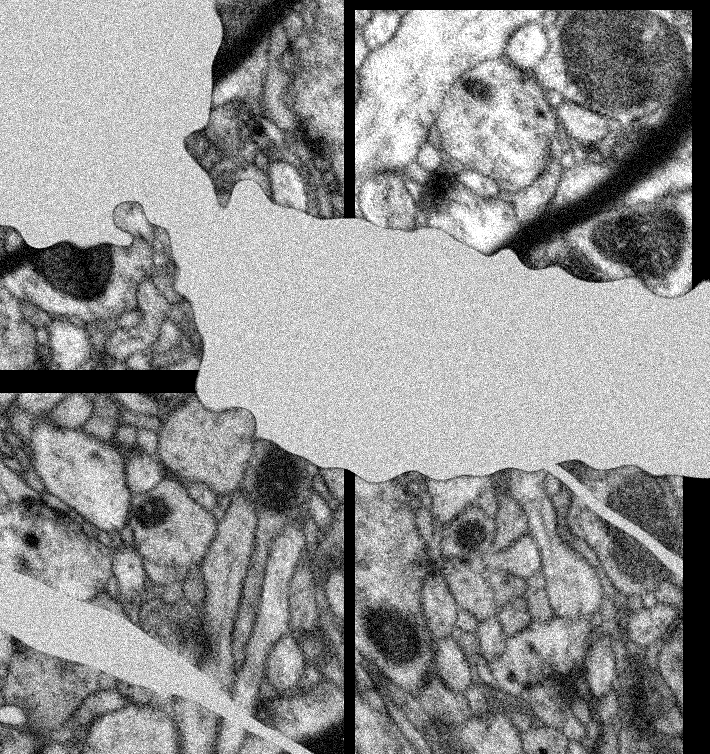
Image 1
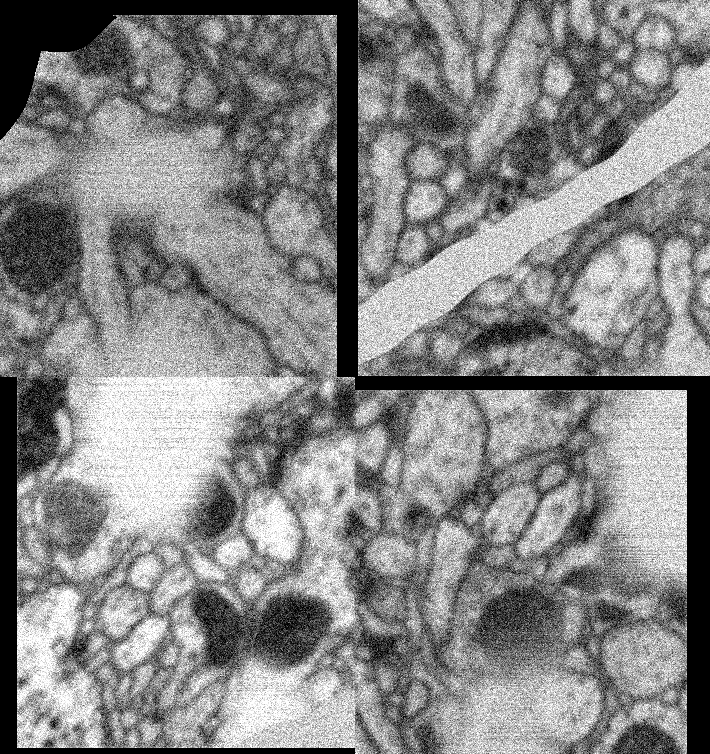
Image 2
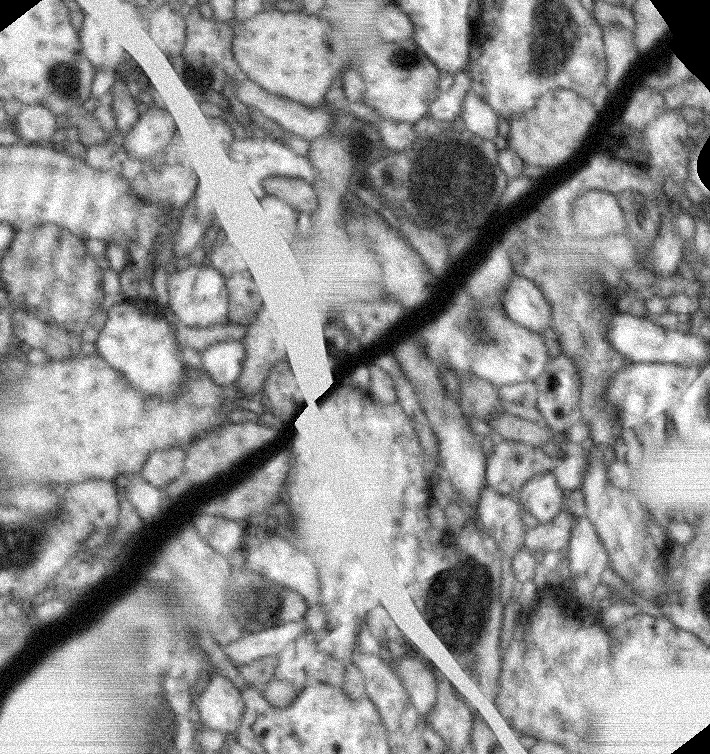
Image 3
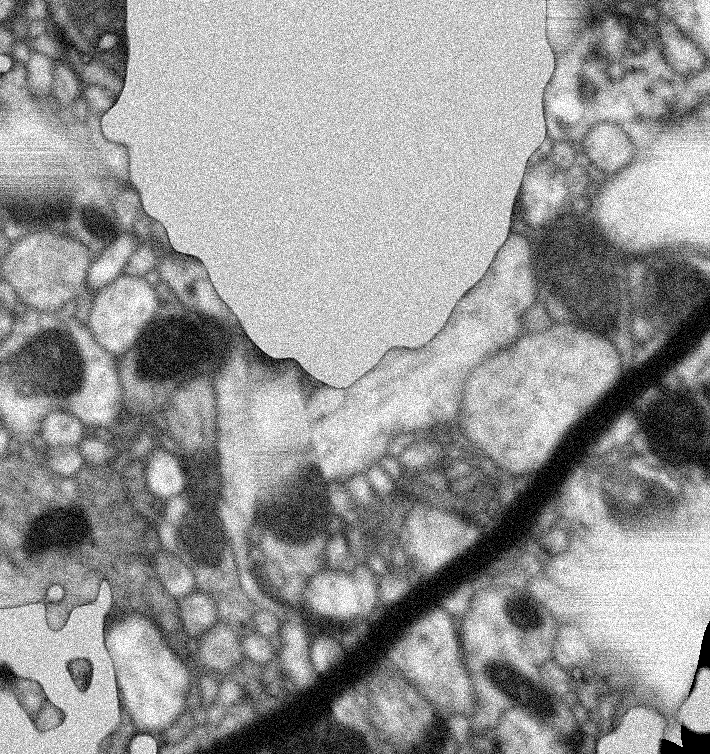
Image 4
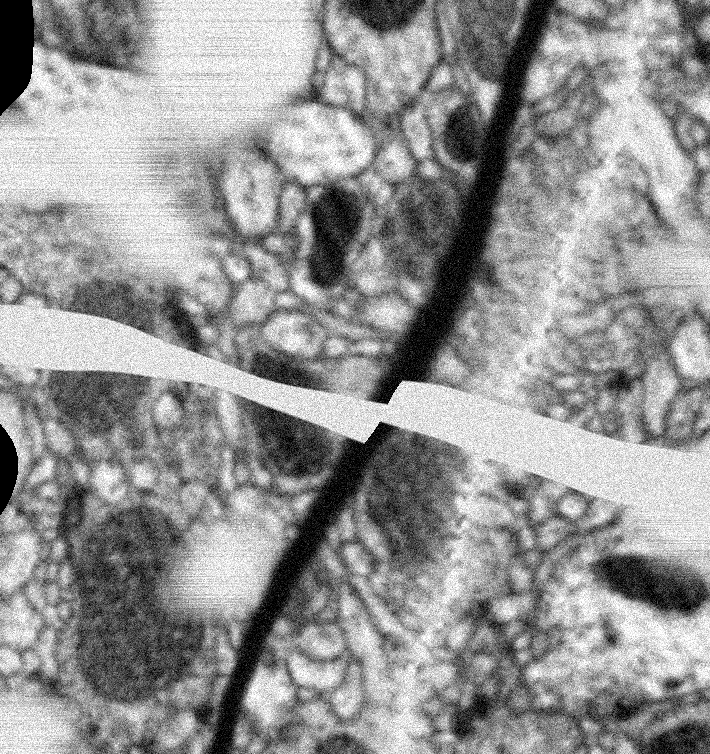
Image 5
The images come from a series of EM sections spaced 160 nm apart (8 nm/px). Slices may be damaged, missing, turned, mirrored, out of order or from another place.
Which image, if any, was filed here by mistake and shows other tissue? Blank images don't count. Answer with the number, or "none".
5

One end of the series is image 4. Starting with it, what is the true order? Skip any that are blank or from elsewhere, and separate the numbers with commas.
4, 2, 3, 1

